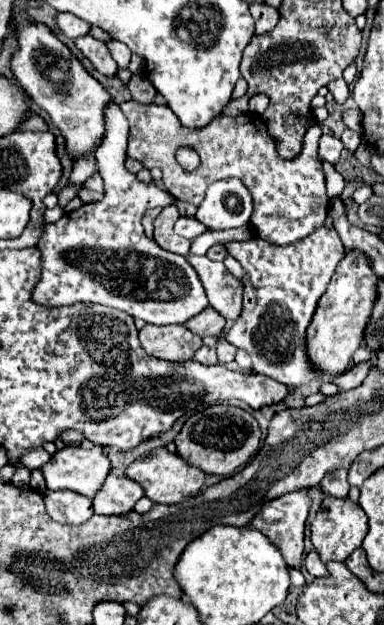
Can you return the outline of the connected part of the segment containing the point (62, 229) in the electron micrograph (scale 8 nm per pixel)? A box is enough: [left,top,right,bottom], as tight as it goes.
[31,101,209,325]

